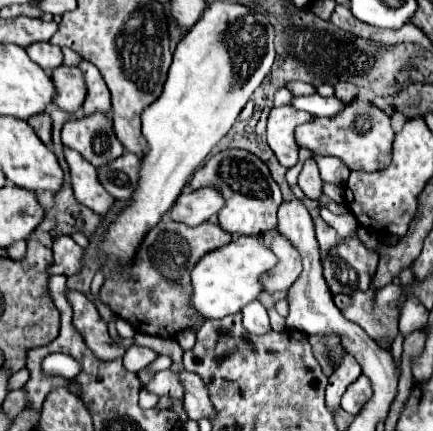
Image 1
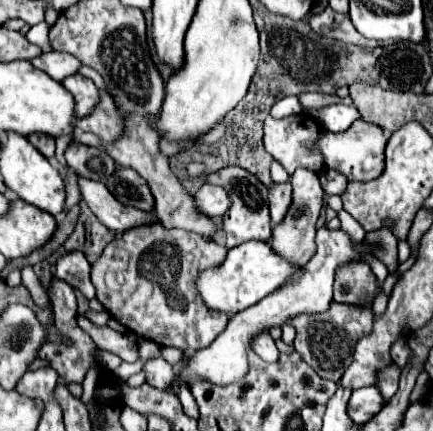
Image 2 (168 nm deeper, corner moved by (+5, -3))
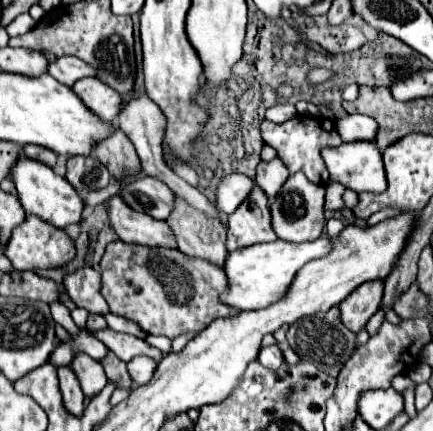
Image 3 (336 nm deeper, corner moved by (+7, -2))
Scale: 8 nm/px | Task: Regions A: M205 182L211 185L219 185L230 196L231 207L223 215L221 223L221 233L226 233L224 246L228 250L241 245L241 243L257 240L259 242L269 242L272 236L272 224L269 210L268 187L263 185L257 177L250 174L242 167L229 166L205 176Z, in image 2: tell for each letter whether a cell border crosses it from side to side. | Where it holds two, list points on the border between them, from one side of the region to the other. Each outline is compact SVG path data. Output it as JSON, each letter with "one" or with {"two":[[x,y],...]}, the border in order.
{"A":"one"}

